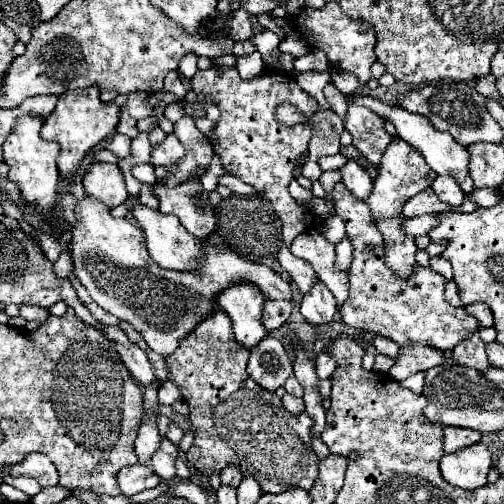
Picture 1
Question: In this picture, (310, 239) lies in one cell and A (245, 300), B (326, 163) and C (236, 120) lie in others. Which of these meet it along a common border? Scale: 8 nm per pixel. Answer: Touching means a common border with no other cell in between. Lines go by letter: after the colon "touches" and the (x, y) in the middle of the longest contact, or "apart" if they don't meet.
A: apart
B: apart
C: touches (301, 234)

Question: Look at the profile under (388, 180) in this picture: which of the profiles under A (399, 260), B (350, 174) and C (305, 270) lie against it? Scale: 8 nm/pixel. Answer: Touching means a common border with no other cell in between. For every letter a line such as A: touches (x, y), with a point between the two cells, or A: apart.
A: touches (388, 217)
B: touches (371, 189)
C: apart

